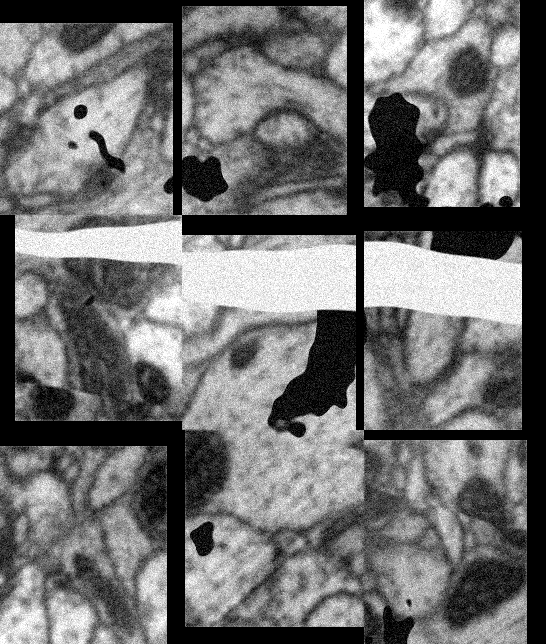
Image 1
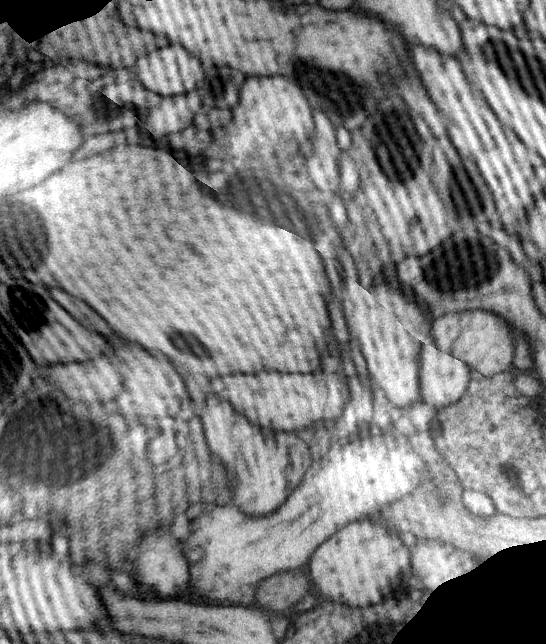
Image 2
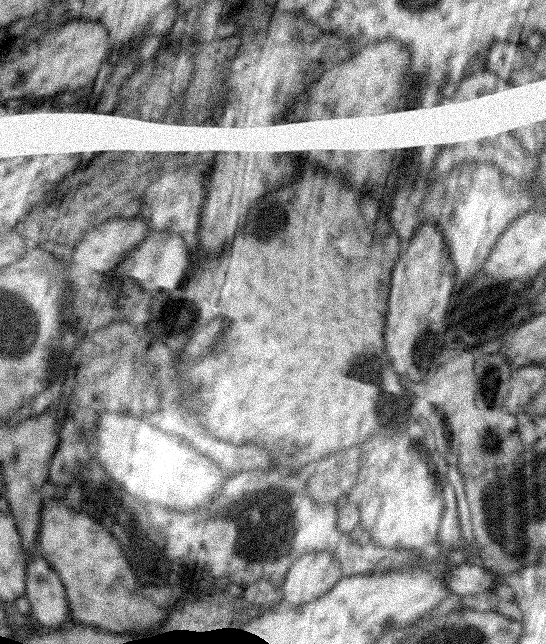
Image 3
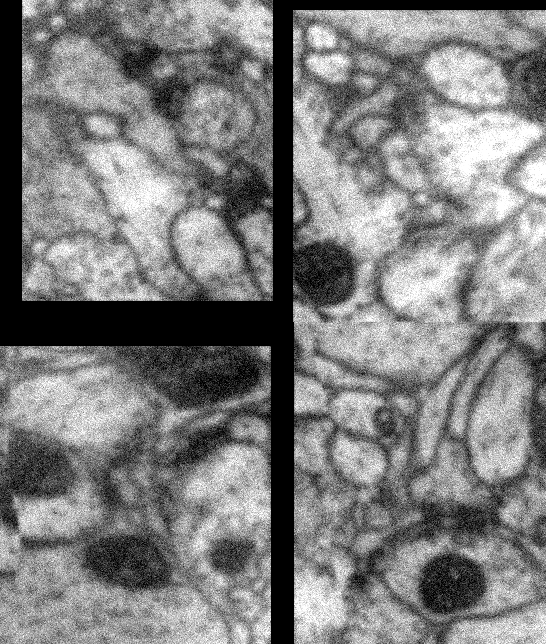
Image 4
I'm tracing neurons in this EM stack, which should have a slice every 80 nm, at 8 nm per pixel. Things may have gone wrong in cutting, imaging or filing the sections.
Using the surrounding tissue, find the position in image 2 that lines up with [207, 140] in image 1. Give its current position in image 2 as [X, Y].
[192, 511]

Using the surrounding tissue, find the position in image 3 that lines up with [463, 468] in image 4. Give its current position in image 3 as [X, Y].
[113, 394]

